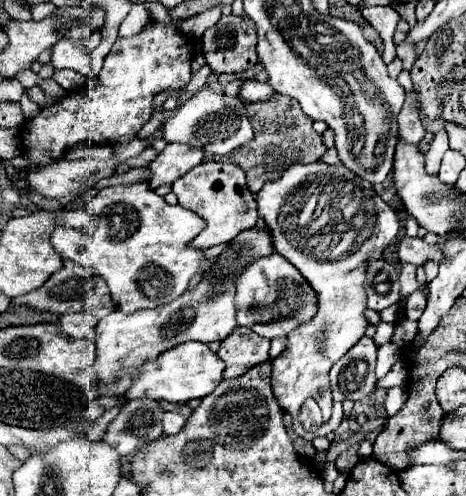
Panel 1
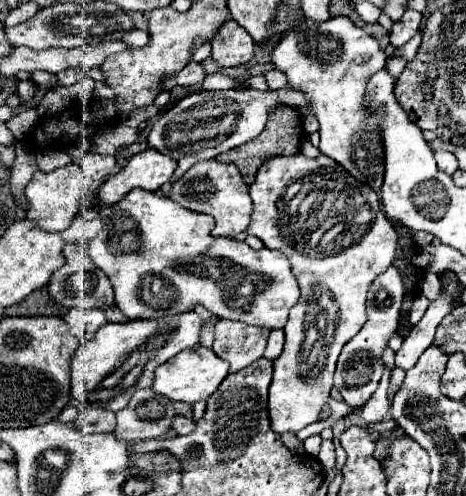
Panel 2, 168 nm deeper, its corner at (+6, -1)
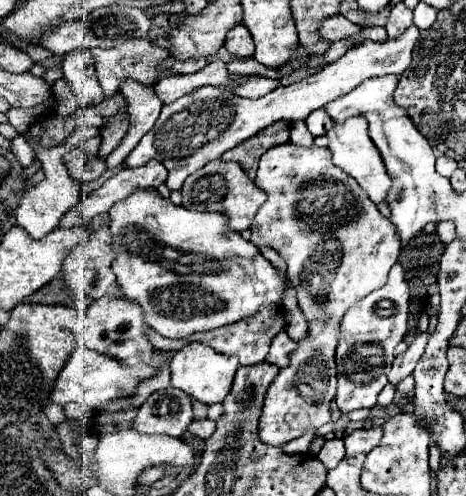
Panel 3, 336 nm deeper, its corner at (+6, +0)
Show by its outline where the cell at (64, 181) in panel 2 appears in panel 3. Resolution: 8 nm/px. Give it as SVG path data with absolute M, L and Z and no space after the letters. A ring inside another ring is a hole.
M82 124L76 127L74 133L65 141L65 144L50 149L44 149L38 145L30 138L28 133L23 134L23 137L35 151L38 161L42 163L42 169L44 169L44 179L42 179L36 187L32 187L30 191L24 193L24 197L22 197L22 201L20 201L18 209L16 209L16 221L18 221L18 225L20 225L30 237L42 239L44 235L48 235L50 231L54 231L56 225L58 225L58 221L62 219L62 215L64 215L70 207L74 207L74 205L78 203L78 199L80 199L80 183L74 181L72 177L68 177L66 167L60 159L60 150L74 149L84 141L98 134L98 128Z

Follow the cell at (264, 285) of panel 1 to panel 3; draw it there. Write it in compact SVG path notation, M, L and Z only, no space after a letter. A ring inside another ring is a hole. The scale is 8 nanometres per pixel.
M146 189L132 193L112 207L110 233L116 253L112 271L116 273L118 285L126 299L142 305L146 323L162 337L180 339L198 331L212 331L254 315L260 305L282 303L286 275L280 275L254 243L244 241L240 233L228 229L228 217L224 213L188 211L172 205L170 199L162 199L156 191Z

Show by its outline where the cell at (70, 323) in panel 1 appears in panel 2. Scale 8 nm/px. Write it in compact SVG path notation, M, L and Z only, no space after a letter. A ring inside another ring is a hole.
M72 308L64 316L68 324L68 332L74 334L80 342L88 342L102 322L108 322L104 312L98 308Z

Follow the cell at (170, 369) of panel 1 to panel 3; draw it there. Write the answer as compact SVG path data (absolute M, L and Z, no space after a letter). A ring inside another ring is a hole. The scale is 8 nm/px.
M188 343L170 361L172 387L182 389L190 397L194 397L196 401L202 401L202 403L208 403L208 405L222 403L232 389L232 381L234 381L238 367L240 367L238 357L222 355L222 353L210 349L208 345L202 345L202 343Z

